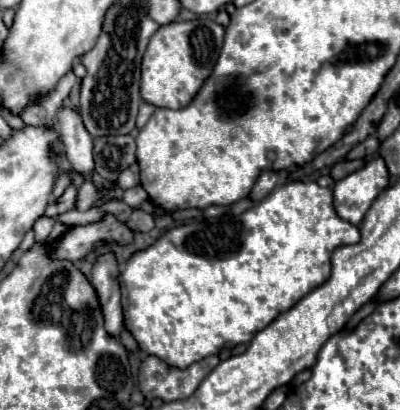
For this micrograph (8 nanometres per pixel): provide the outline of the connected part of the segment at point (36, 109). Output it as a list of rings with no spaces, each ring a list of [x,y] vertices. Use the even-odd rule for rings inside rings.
[[[70,70],[63,79],[60,79],[55,90],[48,95],[39,95],[35,101],[31,101],[29,105],[23,107],[23,111],[19,113],[19,117],[23,119],[25,125],[41,125],[41,123],[53,123],[53,111],[57,111],[57,107],[61,107],[61,103],[67,99],[71,87],[75,85],[77,77],[73,70]]]

